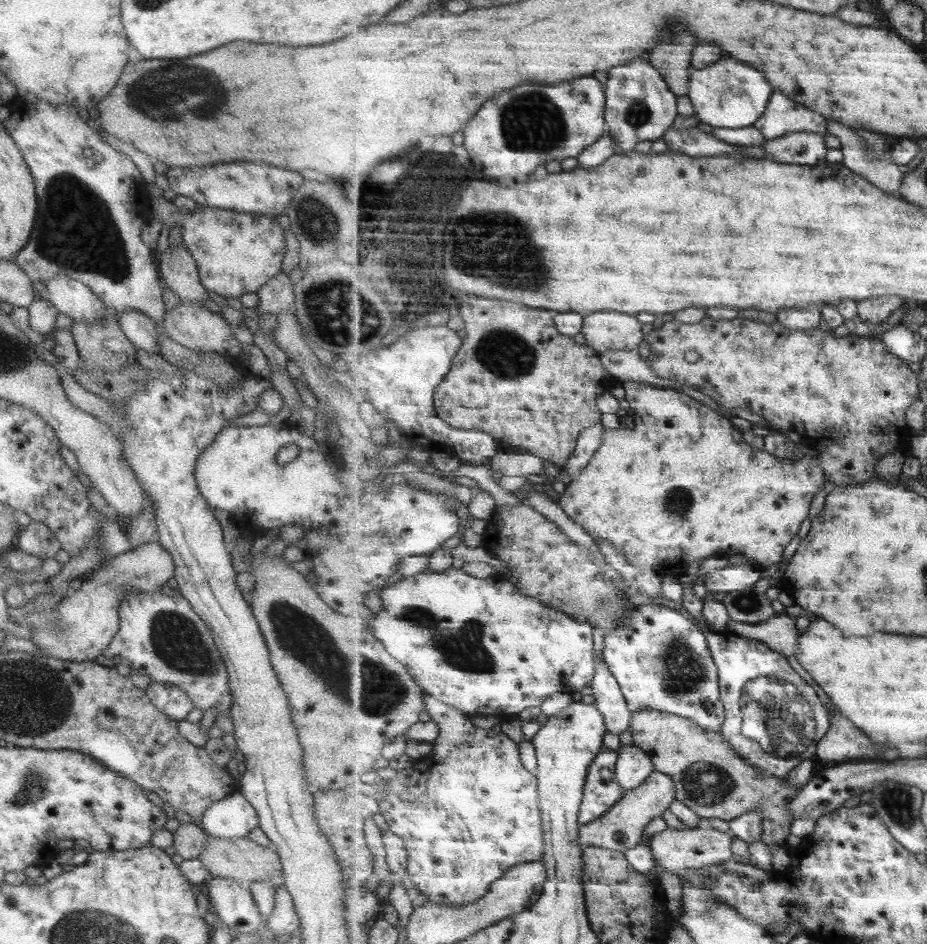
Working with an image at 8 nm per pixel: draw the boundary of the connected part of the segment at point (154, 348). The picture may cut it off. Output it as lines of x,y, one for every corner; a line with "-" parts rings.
126,311
119,314
119,323
122,332
137,350
146,350
146,352
162,356
159,349
160,332
148,315
144,315
140,311

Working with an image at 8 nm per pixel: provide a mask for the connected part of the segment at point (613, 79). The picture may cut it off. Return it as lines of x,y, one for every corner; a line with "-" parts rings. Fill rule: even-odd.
636,60
628,66
618,66
610,72
607,82
607,121
610,133
619,144
620,152
630,154
640,142
664,138
674,126
679,114
679,96
670,88
664,75
650,60

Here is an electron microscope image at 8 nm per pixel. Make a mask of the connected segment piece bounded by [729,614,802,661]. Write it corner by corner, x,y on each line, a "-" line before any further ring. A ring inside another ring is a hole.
788,614
756,625
732,619
729,630
740,636
761,640
768,643
778,654
794,656
796,660
800,660
799,638
802,632
796,626
796,619

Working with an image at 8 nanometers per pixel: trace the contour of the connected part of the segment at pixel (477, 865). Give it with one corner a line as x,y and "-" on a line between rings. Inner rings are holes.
426,692
424,699
427,712
440,726
440,736
434,740
432,754
394,777
378,778
384,784
386,797
371,811
387,828
406,839
411,858
409,875
419,886
418,892
426,894
430,901
464,906
486,897
491,886
511,868
543,860
547,845
539,778
524,766
520,743
504,732
476,727
463,711

